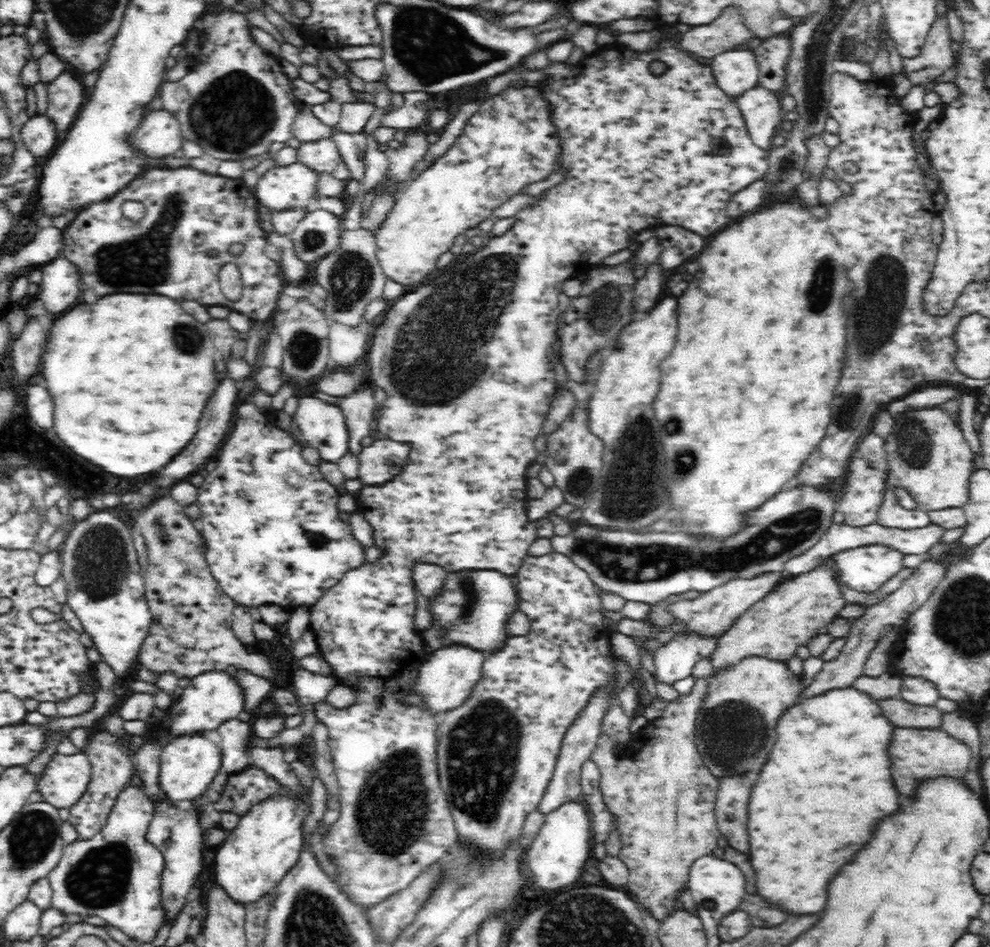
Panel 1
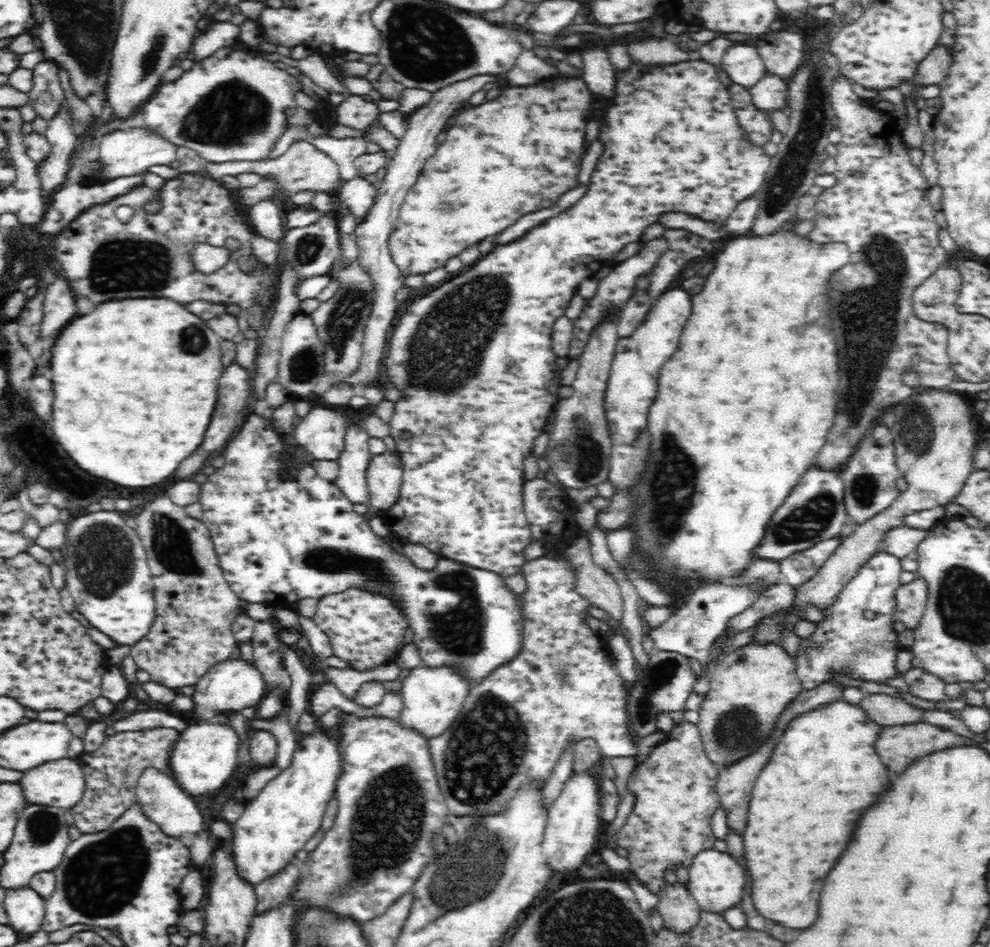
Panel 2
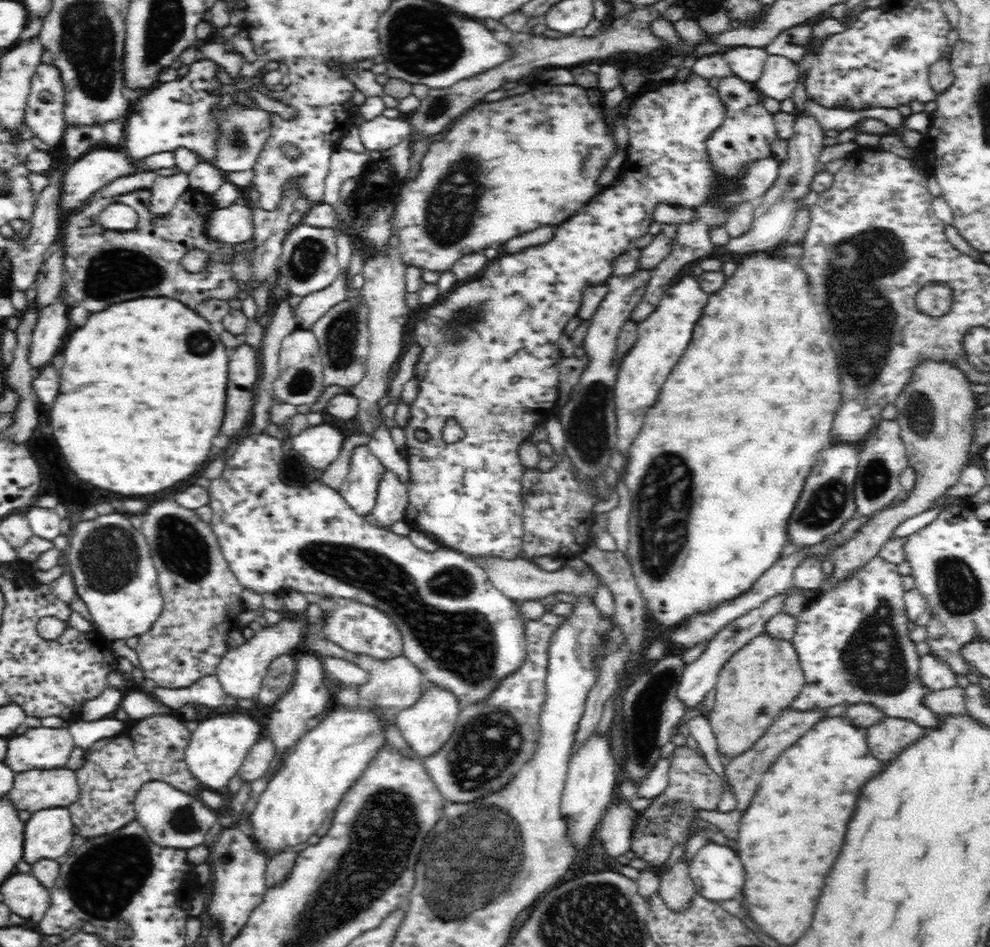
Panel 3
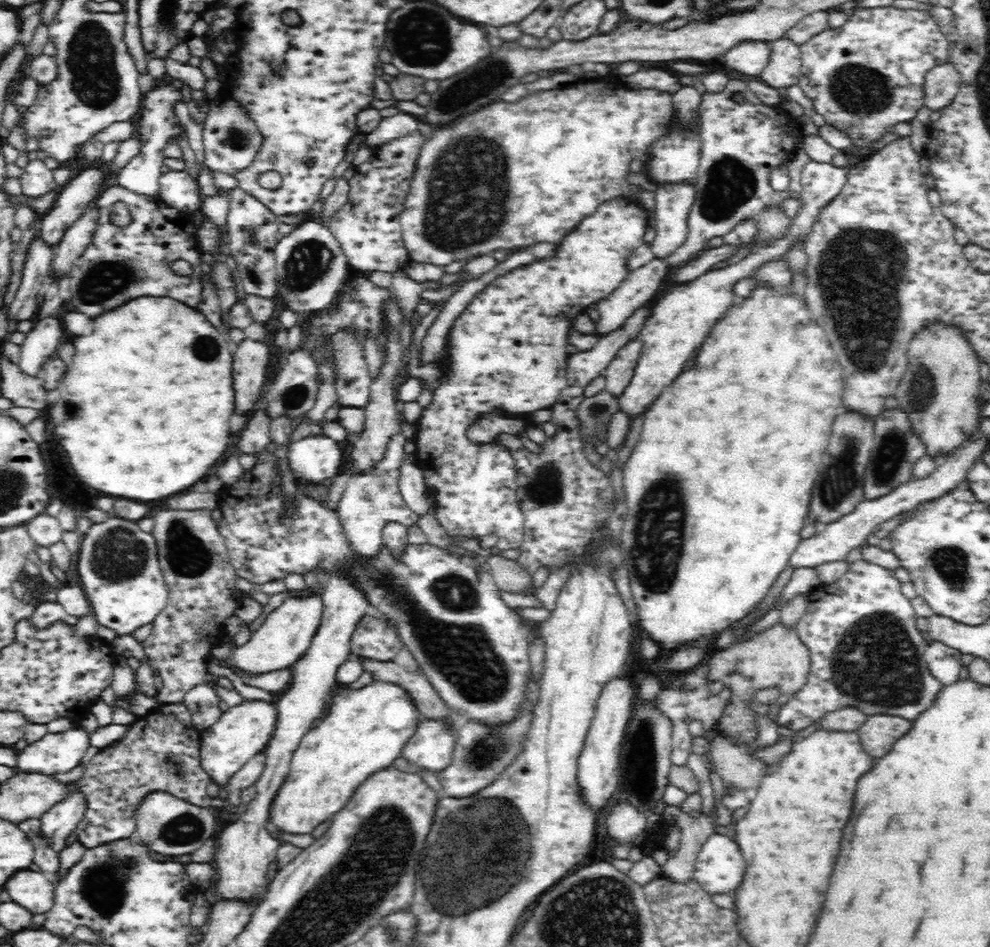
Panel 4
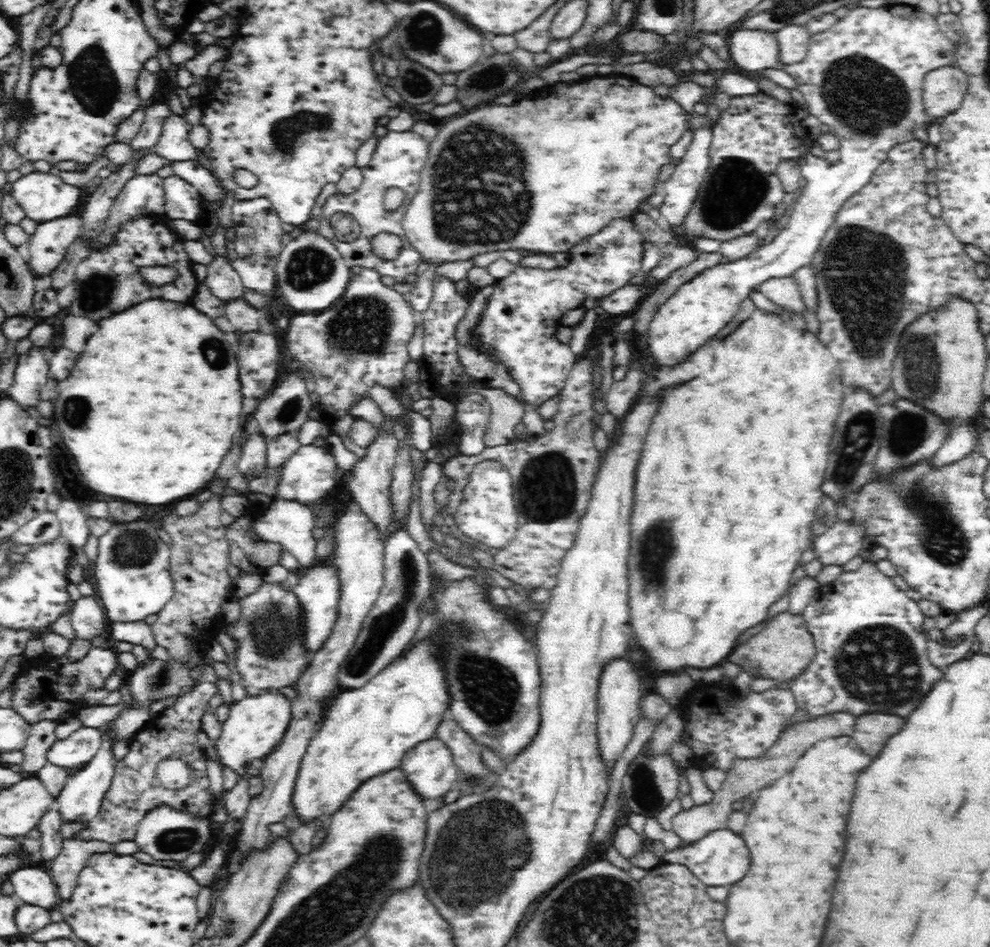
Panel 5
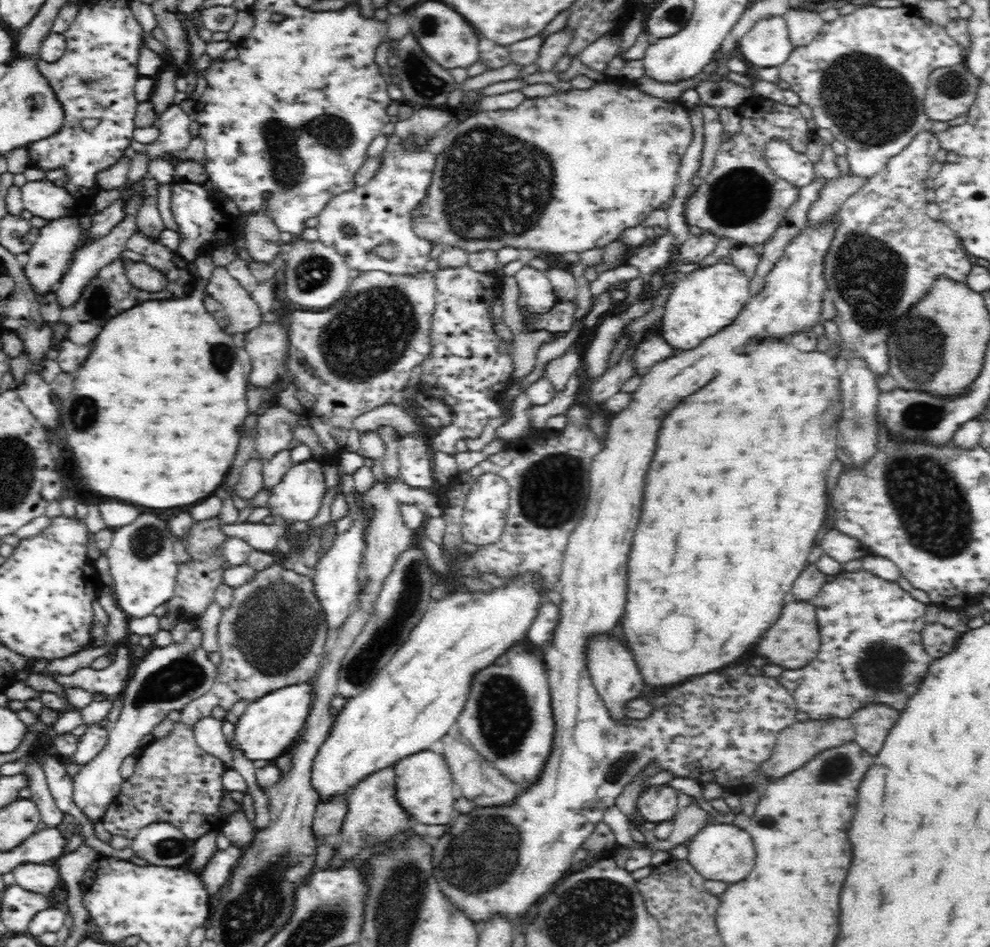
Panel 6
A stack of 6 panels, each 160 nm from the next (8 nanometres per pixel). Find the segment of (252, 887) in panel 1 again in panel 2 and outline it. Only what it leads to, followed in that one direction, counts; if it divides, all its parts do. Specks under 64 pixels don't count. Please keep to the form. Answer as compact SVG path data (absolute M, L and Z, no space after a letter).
M340 728L332 732L318 730L296 743L292 764L247 802L244 812L231 823L234 832L231 848L240 875L255 886L284 868L304 848L321 829L328 802L334 798L344 770Z

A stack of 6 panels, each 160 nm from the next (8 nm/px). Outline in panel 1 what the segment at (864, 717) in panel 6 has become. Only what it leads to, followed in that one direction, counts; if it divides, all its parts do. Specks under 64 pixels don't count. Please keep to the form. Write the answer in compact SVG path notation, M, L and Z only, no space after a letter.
M896 727L888 744L888 758L892 762L890 770L896 788L908 794L920 779L938 775L964 777L974 754L966 742L953 738L943 728Z

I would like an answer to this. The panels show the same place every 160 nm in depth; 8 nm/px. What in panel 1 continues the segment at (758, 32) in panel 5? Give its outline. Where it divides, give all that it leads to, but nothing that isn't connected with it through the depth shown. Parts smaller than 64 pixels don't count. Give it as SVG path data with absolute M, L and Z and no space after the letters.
M732 49L714 58L716 81L730 96L738 97L758 83L759 68L753 50Z

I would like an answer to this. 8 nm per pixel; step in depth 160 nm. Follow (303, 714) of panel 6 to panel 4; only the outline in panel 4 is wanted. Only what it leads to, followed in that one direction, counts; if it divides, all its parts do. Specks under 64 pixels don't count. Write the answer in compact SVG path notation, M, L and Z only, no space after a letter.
M266 700L244 701L223 712L220 721L209 730L201 732L200 750L203 768L216 784L227 784L227 780L239 772L248 761L262 754L274 737L278 721L275 702Z

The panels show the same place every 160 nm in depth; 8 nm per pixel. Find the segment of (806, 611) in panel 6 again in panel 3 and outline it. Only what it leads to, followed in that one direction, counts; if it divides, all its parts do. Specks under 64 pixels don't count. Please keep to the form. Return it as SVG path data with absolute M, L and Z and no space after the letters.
M764 632L739 648L719 670L716 703L708 721L714 729L720 755L734 758L752 748L772 721L805 689L805 684L804 669L791 640Z

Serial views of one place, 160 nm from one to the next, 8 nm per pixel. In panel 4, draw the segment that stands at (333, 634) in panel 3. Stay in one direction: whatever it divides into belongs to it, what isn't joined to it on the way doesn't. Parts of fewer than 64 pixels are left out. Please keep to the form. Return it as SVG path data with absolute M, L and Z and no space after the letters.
M375 611L360 620L351 643L354 655L380 662L392 661L404 646L396 629L376 617Z

